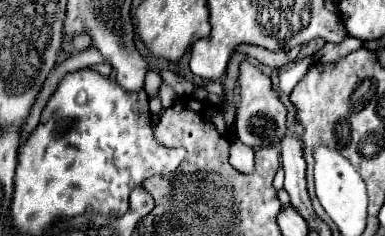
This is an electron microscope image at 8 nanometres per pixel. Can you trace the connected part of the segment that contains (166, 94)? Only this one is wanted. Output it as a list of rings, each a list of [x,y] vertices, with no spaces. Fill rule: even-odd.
[[[163,82],[161,88],[159,88],[159,98],[163,100],[163,110],[165,110],[165,108],[169,108],[177,100],[177,94],[175,94],[175,90],[167,82]]]

